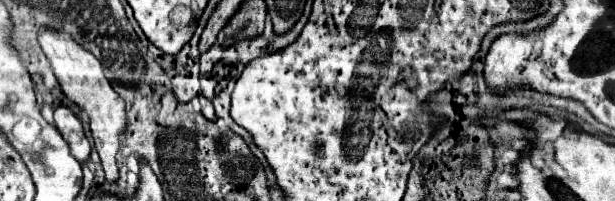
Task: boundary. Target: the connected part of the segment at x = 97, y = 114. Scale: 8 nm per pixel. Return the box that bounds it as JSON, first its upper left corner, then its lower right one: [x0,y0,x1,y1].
[39,28,127,182]

